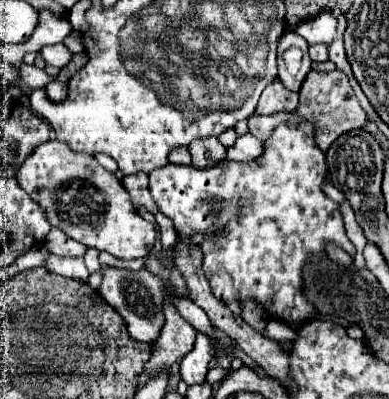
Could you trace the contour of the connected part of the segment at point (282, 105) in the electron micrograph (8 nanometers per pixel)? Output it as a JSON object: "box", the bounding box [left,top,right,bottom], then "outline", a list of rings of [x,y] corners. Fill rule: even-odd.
{"box":[256,77,298,113],"outline":[[[276,77],[262,93],[260,103],[256,107],[256,113],[276,113],[276,111],[294,111],[298,105],[298,93],[296,91],[288,91],[280,79]]]}

